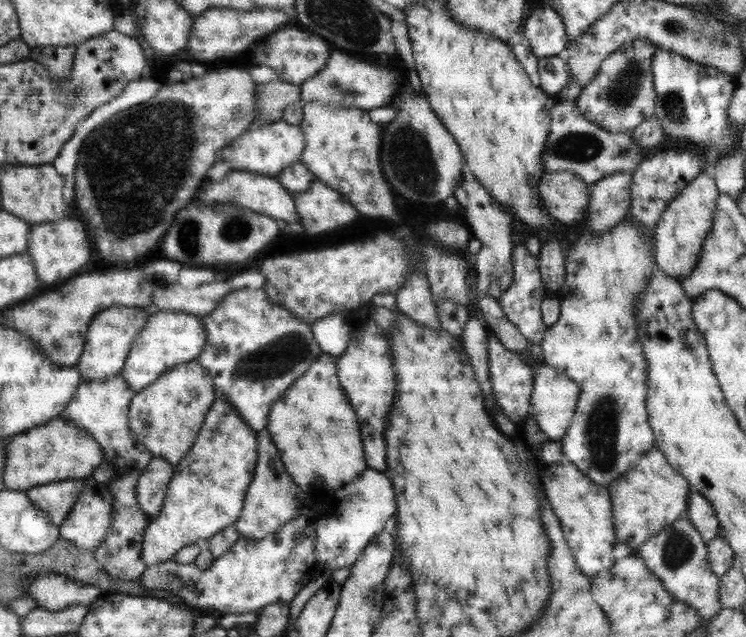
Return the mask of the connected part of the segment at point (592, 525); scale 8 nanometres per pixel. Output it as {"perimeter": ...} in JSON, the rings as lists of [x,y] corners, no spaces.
{"perimeter":[[[565,460],[545,466],[542,485],[552,510],[560,519],[564,539],[567,540],[570,552],[574,555],[576,565],[582,574],[592,578],[596,573],[610,569],[632,554],[630,548],[622,545],[616,536],[612,503],[607,487],[596,484],[589,476],[580,472],[574,463]]]}

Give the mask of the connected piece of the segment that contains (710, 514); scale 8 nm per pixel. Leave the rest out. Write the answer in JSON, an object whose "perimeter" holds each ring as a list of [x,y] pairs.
{"perimeter":[[[691,490],[688,497],[688,510],[686,517],[690,524],[701,534],[704,543],[708,544],[713,538],[719,536],[718,518],[711,504],[695,490]]]}

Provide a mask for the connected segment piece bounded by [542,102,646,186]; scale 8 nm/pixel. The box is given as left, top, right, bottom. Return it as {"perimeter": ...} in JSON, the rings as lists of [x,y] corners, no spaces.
{"perimeter":[[[575,102],[555,104],[550,115],[550,131],[542,155],[545,172],[570,172],[591,186],[614,172],[633,173],[644,160],[646,150],[631,142],[631,132],[606,132],[577,111]]]}

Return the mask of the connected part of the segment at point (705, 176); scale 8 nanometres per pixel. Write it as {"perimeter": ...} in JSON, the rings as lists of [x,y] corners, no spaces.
{"perimeter":[[[704,169],[700,174],[678,191],[678,195],[668,202],[658,218],[655,228],[655,261],[656,265],[673,278],[683,281],[694,269],[700,259],[705,237],[713,227],[718,187],[714,183],[713,171]]]}

